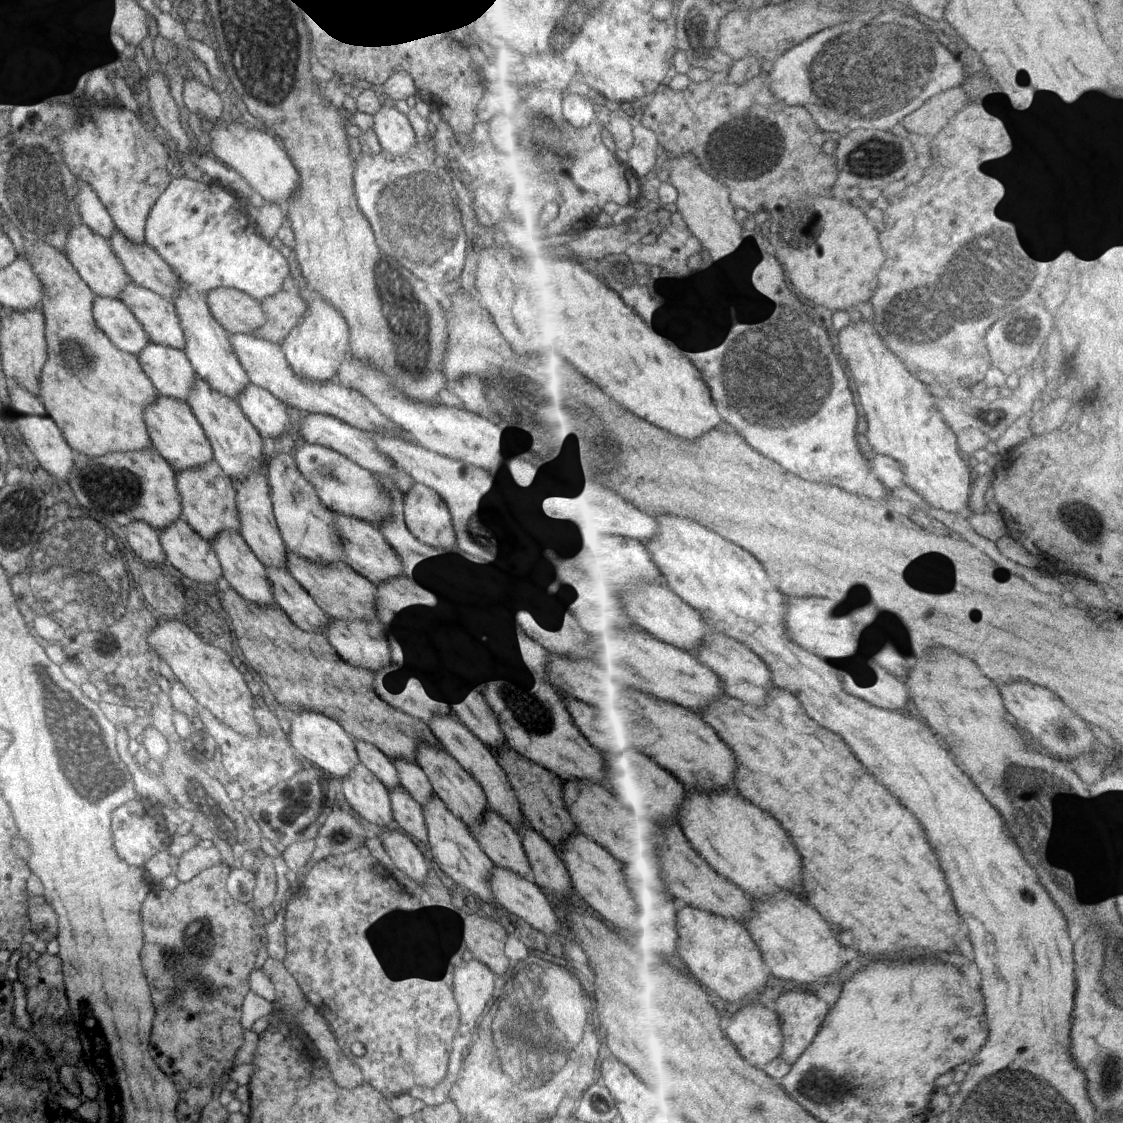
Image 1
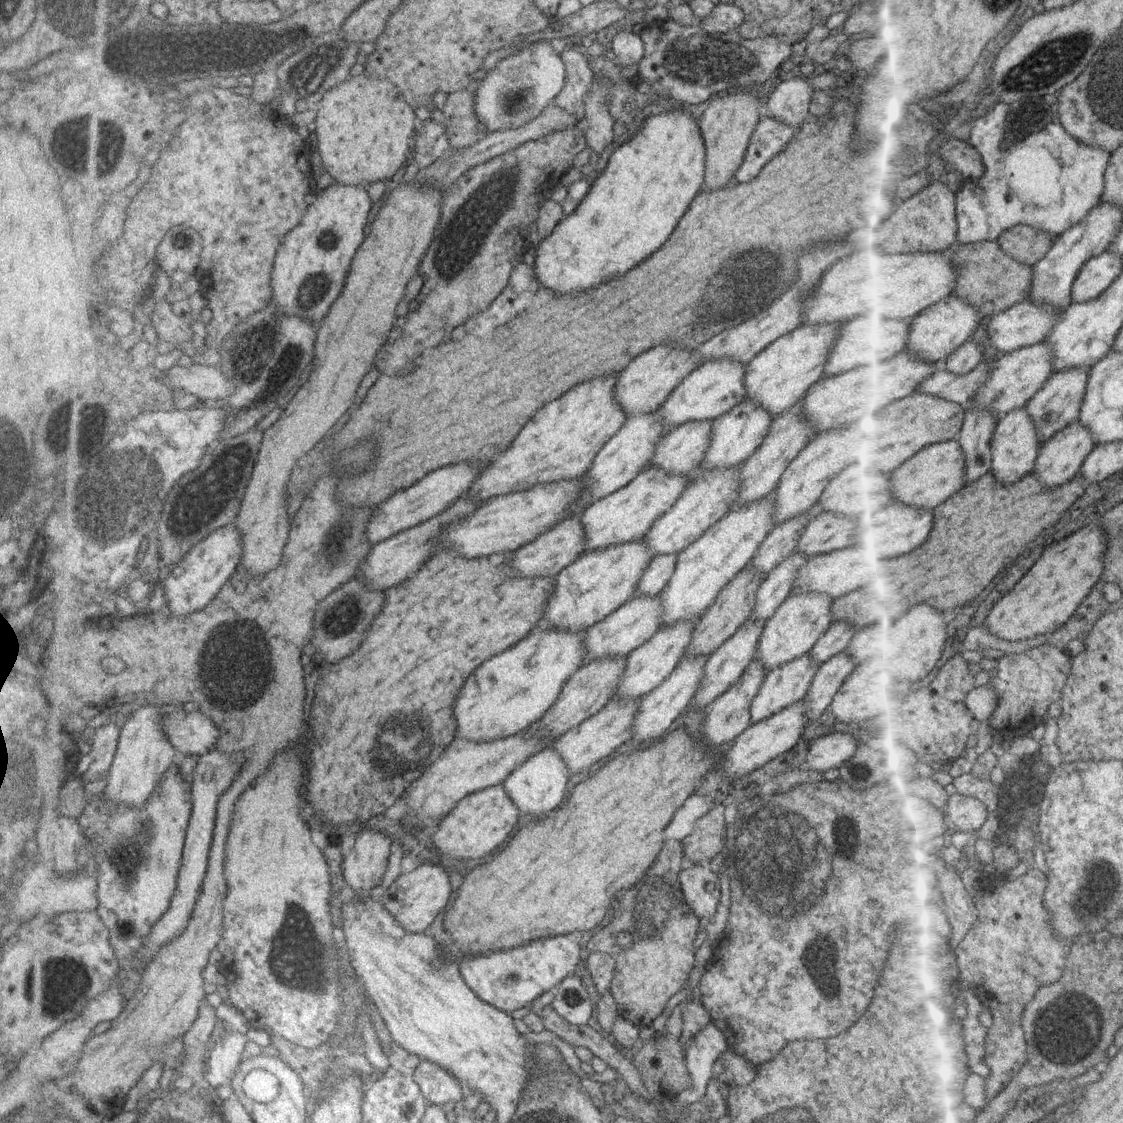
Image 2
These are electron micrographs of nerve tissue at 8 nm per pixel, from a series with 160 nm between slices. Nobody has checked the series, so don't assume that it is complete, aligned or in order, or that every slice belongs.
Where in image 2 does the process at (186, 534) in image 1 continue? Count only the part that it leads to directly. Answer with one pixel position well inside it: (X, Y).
(1059, 459)

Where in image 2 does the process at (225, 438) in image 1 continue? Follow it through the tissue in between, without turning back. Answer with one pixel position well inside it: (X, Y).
(1052, 275)

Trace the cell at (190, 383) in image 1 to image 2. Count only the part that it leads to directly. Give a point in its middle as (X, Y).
(1097, 274)

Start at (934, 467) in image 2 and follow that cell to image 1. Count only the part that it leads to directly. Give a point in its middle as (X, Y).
(340, 592)

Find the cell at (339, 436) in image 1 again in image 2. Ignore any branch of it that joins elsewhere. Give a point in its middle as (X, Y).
(938, 330)

